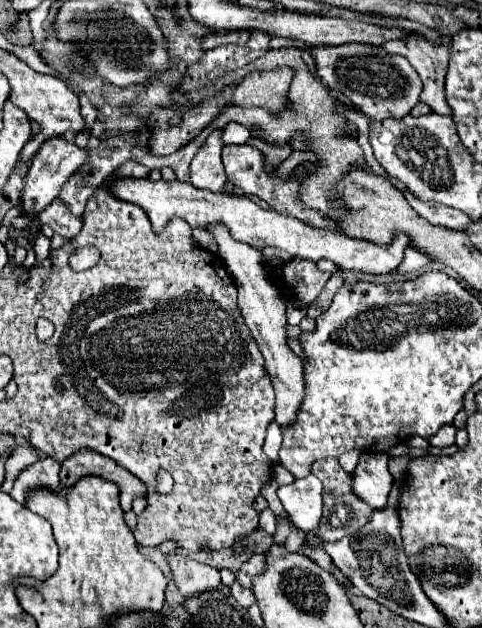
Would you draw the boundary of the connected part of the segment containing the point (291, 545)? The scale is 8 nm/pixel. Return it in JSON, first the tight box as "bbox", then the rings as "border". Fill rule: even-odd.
{"bbox":[284,527,304,551],"border":[[[294,527],[290,539],[286,539],[286,543],[284,543],[284,549],[286,549],[286,551],[302,551],[302,541],[304,541],[302,535],[304,535],[304,533]]]}

